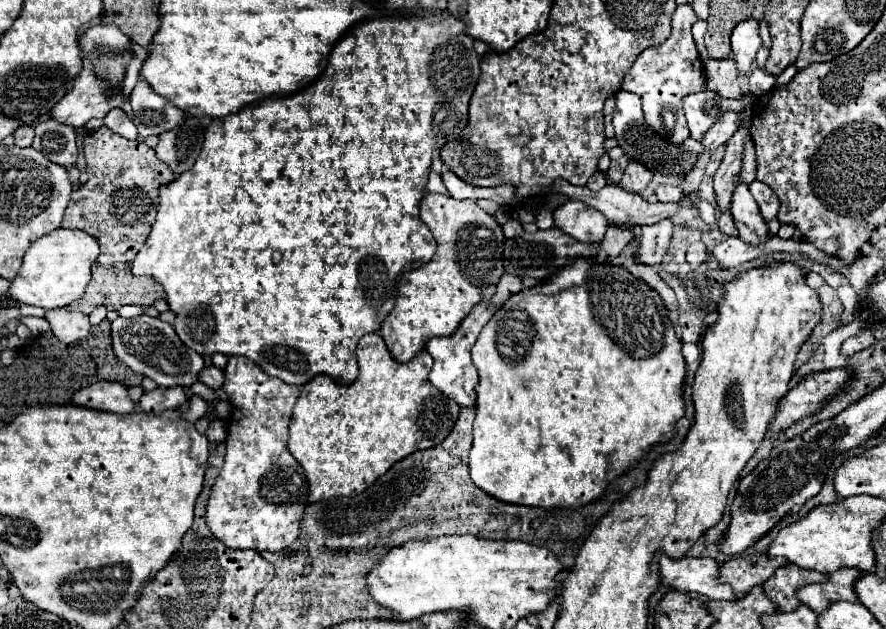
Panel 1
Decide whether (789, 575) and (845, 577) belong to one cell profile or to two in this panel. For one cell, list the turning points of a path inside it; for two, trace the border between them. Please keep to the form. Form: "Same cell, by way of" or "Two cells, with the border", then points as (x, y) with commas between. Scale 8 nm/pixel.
Two cells, with the border (800, 603), (799, 599), (796, 597), (797, 590), (800, 590), (803, 586), (808, 586), (812, 583), (824, 582), (825, 580), (827, 580), (828, 574)

